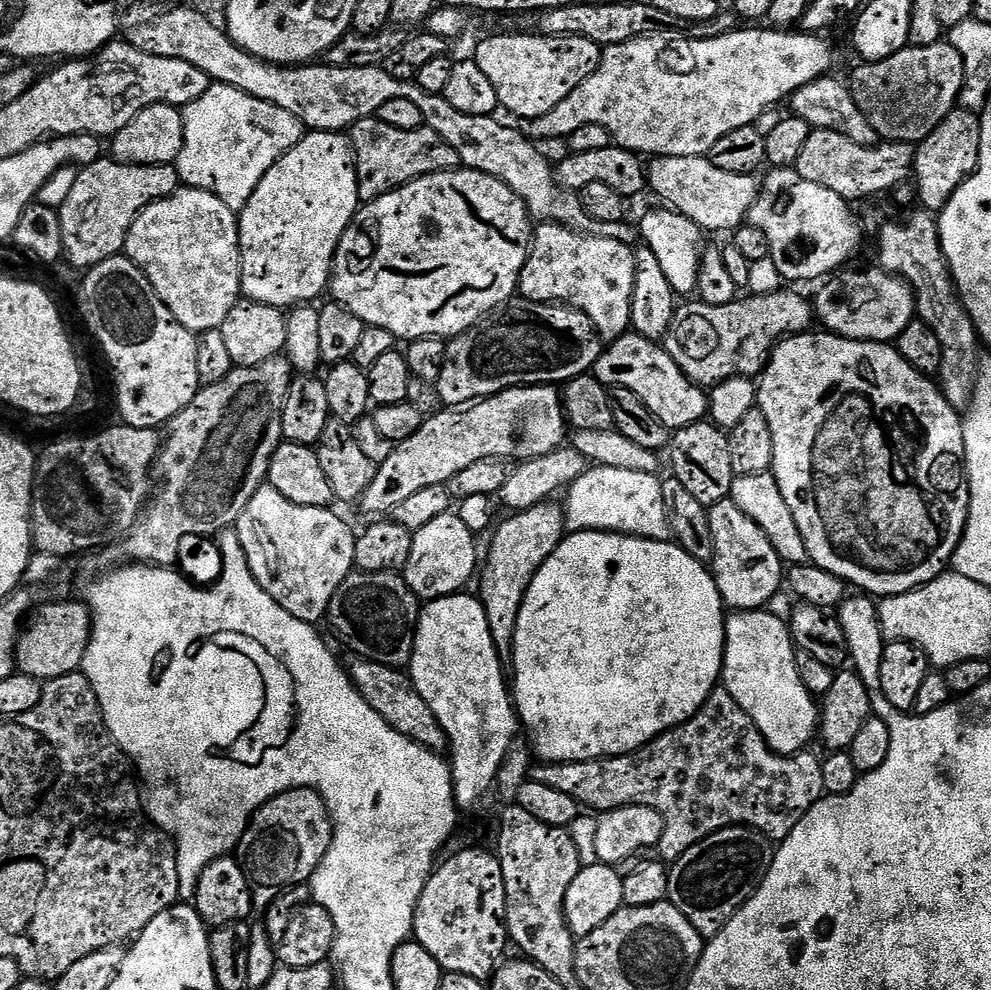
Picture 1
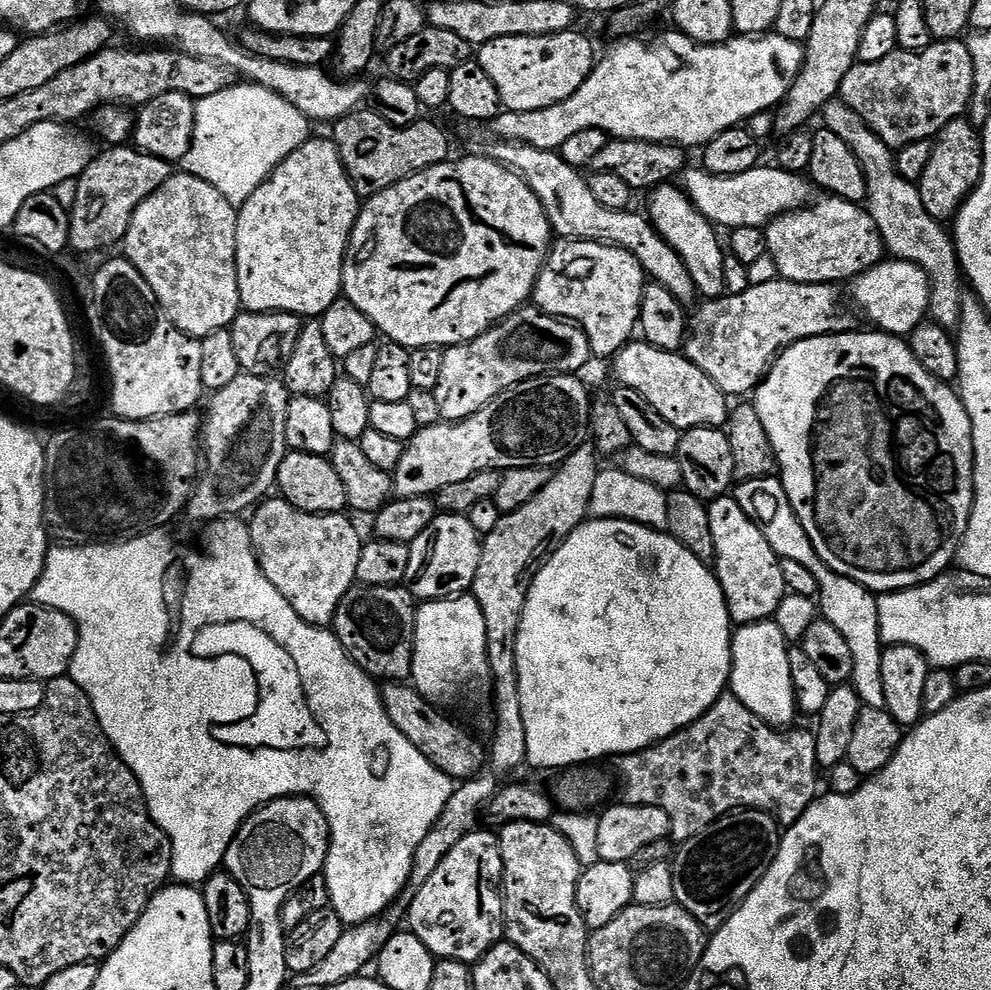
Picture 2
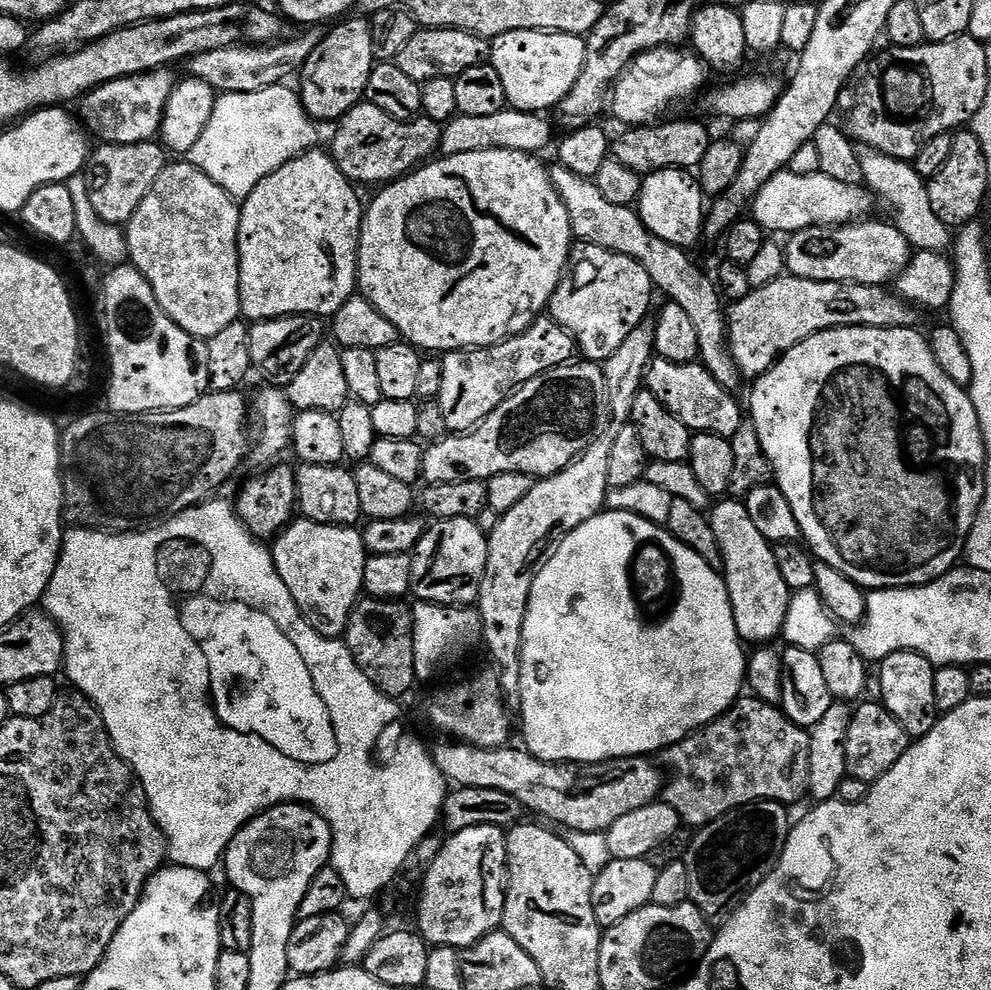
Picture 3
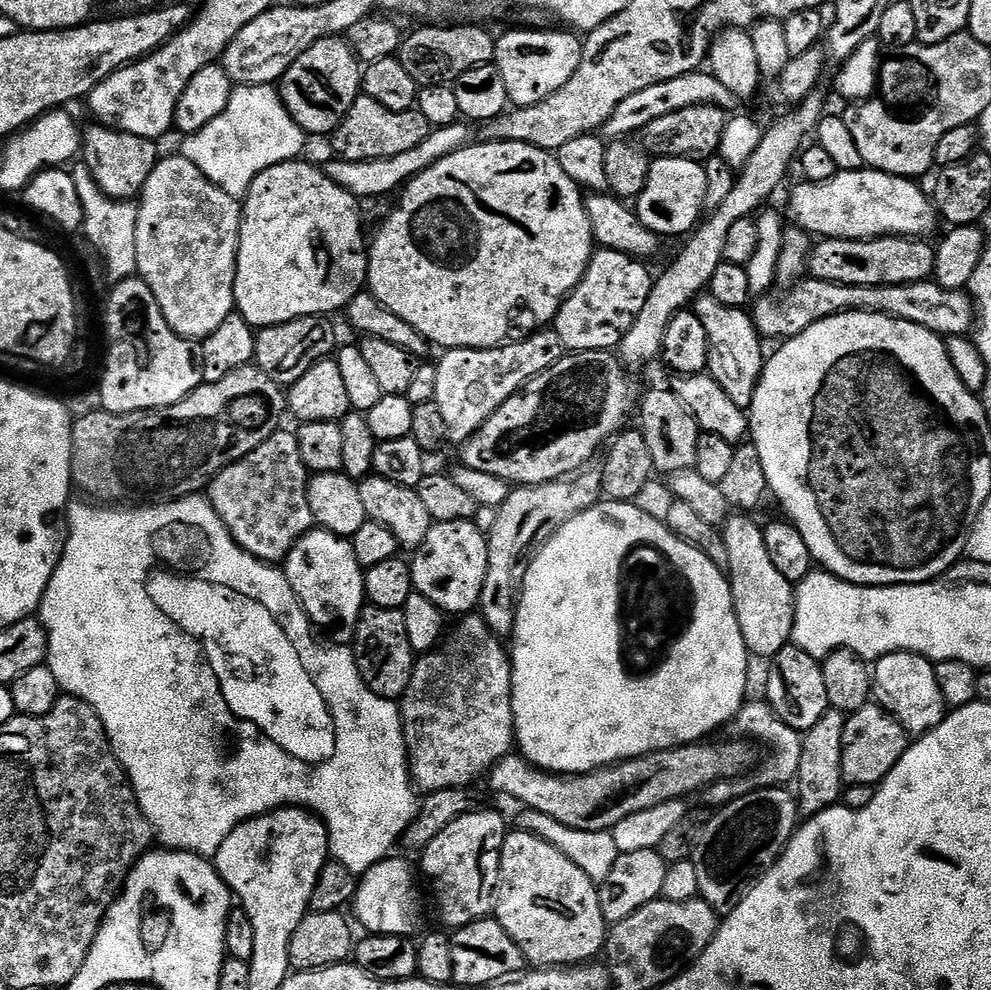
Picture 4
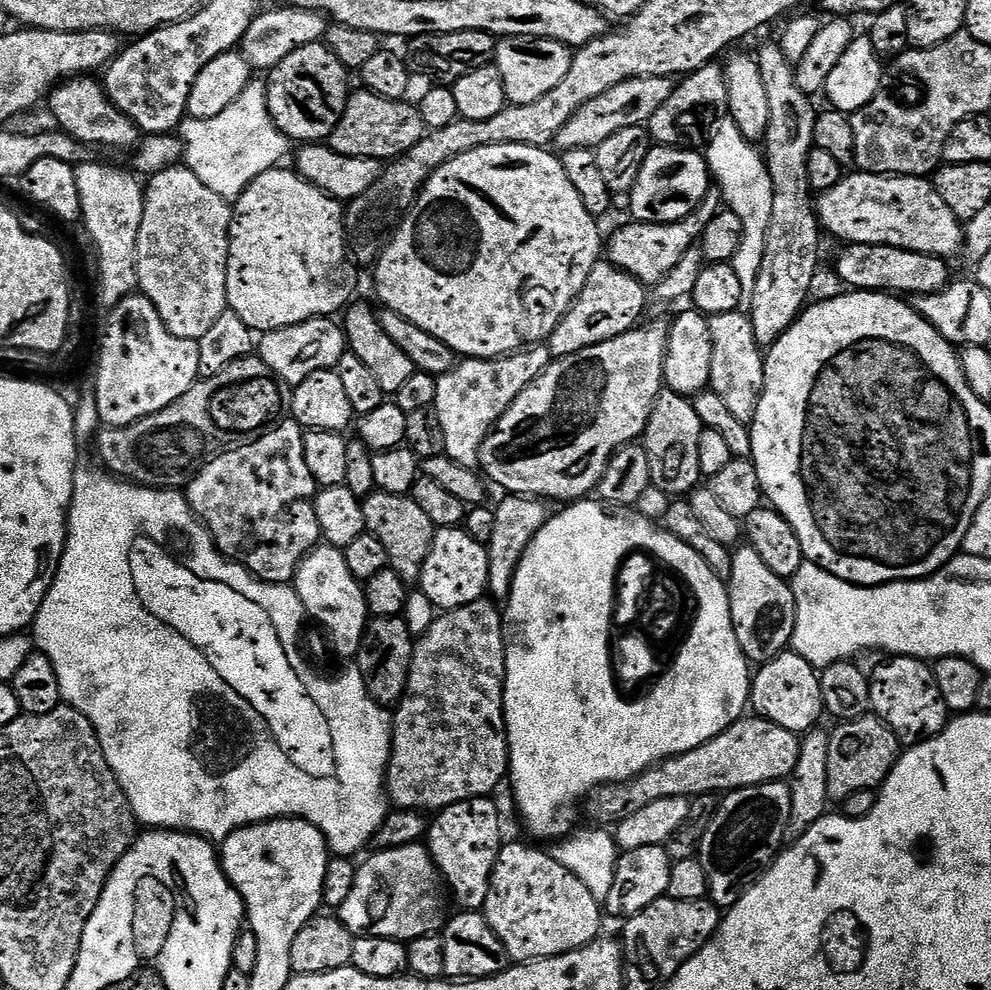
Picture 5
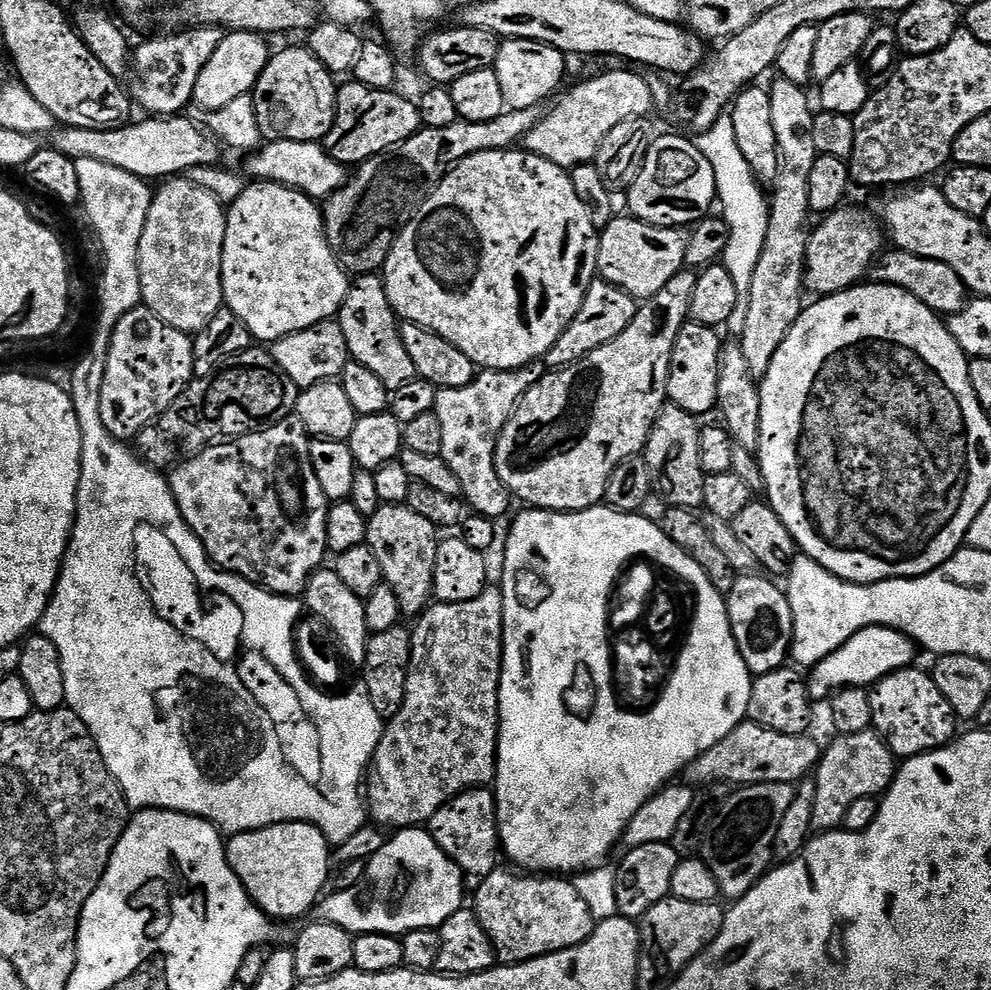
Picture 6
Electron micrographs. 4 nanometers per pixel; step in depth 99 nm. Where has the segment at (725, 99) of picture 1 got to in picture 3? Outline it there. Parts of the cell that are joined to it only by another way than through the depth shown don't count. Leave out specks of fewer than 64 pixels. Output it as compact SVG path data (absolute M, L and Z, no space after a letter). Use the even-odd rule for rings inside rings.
M665 46L651 48L634 57L610 89L610 112L612 108L613 118L621 120L624 126L655 124L671 104L694 95L704 84L706 65L695 51L684 50L680 46ZM505 106L498 114L489 114L487 118L455 115L447 124L443 125L438 152L441 157L454 154L474 154L478 150L518 150L533 154L543 153L543 148L552 144L552 124L547 115L538 112L520 112L517 108Z

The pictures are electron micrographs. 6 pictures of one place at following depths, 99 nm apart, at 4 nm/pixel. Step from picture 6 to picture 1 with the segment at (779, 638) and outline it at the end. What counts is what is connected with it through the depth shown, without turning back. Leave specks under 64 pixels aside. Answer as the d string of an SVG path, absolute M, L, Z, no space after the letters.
M729 499L711 505L708 508L710 530L714 538L714 552L710 561L710 571L716 577L716 585L725 605L736 612L754 612L763 609L782 590L786 580L786 564L780 555L770 546L770 538L747 516L736 503Z

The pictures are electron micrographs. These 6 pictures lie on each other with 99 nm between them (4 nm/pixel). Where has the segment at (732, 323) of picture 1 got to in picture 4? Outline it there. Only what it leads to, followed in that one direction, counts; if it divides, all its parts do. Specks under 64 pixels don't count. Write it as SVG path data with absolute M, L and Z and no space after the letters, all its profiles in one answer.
M805 278L798 284L792 285L783 294L784 296L772 296L765 294L755 301L756 309L751 309L750 315L752 322L756 326L756 331L761 337L783 342L791 336L802 334L814 322L822 322L822 318L830 318L834 314L843 312L877 312L883 316L893 316L906 322L914 322L918 326L926 326L926 330L937 332L941 338L950 336L968 336L974 328L974 309L972 306L972 297L967 291L957 290L948 292L940 284L929 282L928 280L919 280L916 284L883 284L882 286L846 286L845 284L831 284Z

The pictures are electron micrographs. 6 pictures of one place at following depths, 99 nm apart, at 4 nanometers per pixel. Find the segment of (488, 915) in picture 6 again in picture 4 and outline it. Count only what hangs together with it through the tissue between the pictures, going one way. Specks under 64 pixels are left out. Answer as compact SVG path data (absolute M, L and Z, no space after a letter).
M512 830L505 835L494 918L536 970L587 964L604 950L606 925L598 886L560 850L534 834Z

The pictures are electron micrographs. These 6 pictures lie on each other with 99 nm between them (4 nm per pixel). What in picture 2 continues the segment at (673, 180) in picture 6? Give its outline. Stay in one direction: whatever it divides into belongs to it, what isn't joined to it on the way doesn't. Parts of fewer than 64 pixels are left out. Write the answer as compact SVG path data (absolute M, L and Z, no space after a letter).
M669 182L659 188L651 189L646 215L656 227L657 232L672 249L682 258L686 270L690 270L690 278L694 278L694 286L701 297L717 300L725 291L724 271L726 270L725 245L717 225L710 223L688 197L683 187Z

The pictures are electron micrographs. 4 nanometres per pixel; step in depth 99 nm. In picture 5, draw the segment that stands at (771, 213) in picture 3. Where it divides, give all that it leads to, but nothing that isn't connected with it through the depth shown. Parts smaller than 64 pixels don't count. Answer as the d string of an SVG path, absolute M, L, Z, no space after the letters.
M859 170L845 175L843 180L838 182L838 186L834 186L826 192L819 193L818 199L815 201L816 215L820 218L821 229L825 233L828 232L832 236L837 236L838 239L844 240L845 245L850 244L885 244L886 246L894 246L902 250L914 250L922 254L930 254L931 256L938 256L941 258L952 258L955 252L961 251L964 243L964 229L961 221L956 219L956 215L950 210L950 206L946 206L946 202L942 202L942 197L938 195L938 190L932 185L931 179L922 176L875 176L869 172L861 172Z

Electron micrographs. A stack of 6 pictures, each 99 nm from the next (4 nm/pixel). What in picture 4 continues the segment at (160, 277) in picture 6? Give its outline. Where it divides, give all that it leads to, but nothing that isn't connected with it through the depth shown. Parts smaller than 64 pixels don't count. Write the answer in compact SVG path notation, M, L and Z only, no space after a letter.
M183 154L157 159L150 178L138 197L136 209L136 271L150 286L166 322L186 340L203 342L233 312L234 278L236 277L236 247L240 244L241 205L237 197L214 186Z

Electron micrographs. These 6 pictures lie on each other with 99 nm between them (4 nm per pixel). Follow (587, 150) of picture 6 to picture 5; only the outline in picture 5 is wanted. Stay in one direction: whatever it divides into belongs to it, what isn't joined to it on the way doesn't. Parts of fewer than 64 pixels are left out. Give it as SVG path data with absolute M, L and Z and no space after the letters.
M655 76L654 78L634 78L606 90L606 94L586 102L586 106L582 106L582 110L578 110L578 114L574 114L574 118L570 118L570 122L566 122L562 130L558 130L554 141L555 147L561 153L575 148L594 150L599 144L606 142L610 134L618 134L618 130L626 130L630 126L647 125L654 110L658 110L658 106L662 106L662 102L670 98L673 87L673 81L669 77Z

